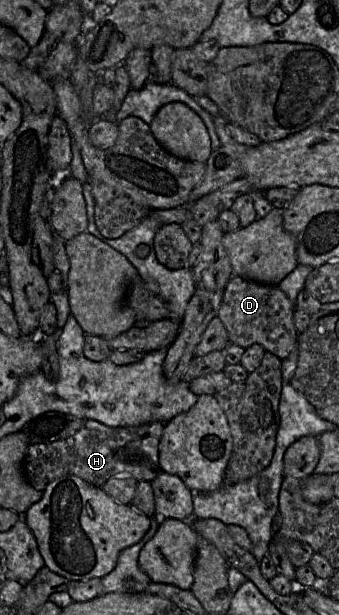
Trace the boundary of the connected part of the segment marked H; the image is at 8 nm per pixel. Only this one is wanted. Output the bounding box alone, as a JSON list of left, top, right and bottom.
[23,420,165,491]

